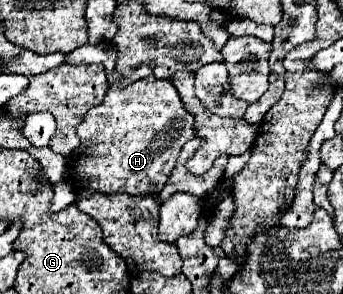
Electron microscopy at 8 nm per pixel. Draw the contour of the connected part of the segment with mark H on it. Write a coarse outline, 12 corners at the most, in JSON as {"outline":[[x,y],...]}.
{"outline":[[171,81],[111,87],[65,181],[159,195],[195,137]]}

